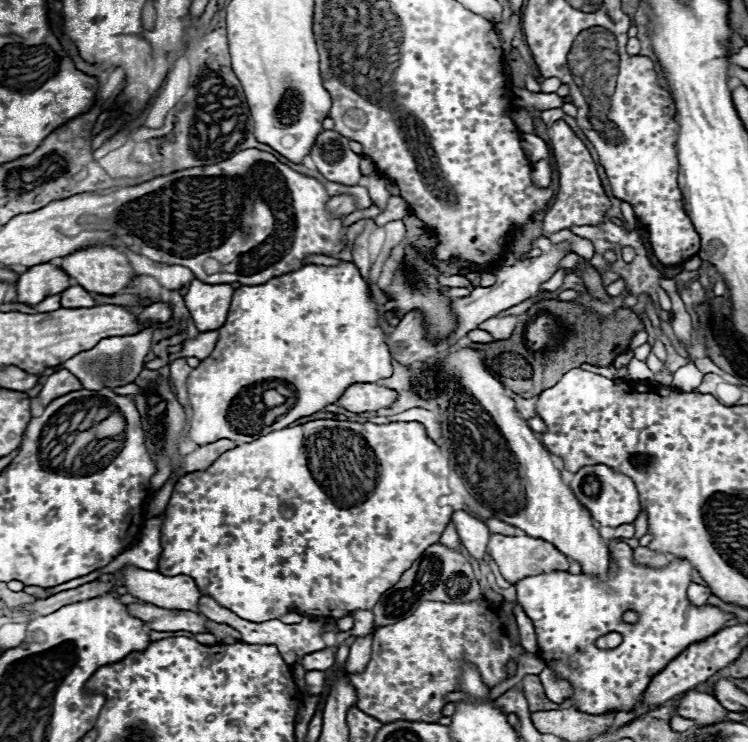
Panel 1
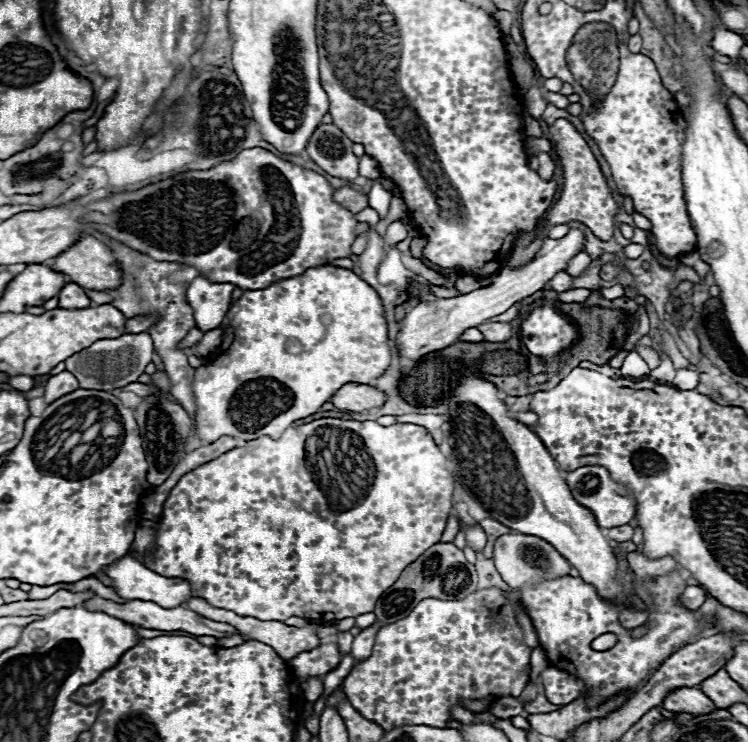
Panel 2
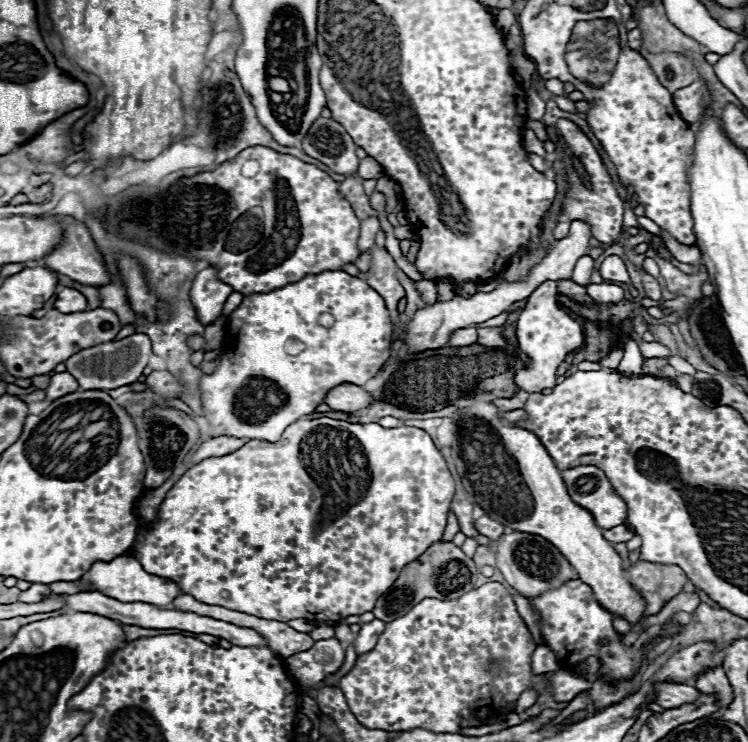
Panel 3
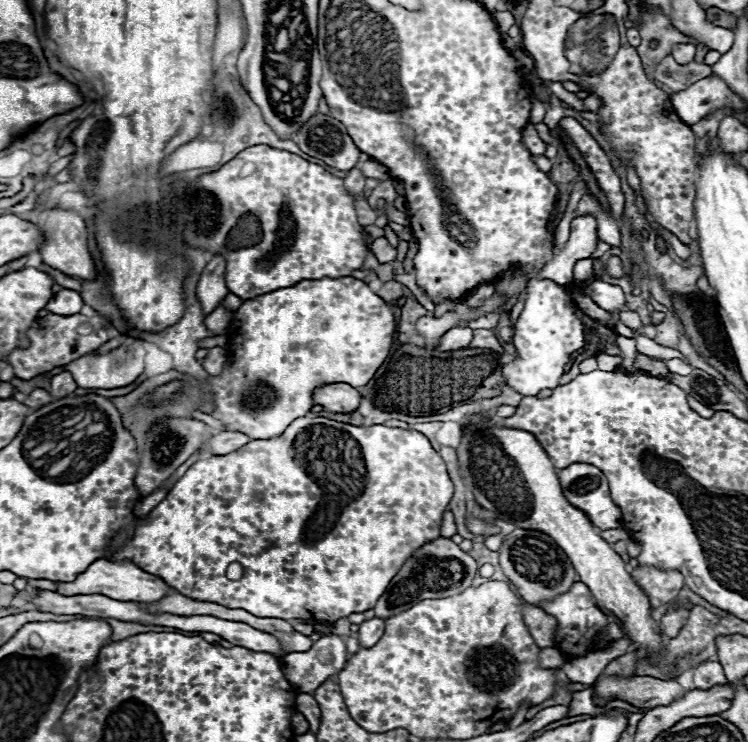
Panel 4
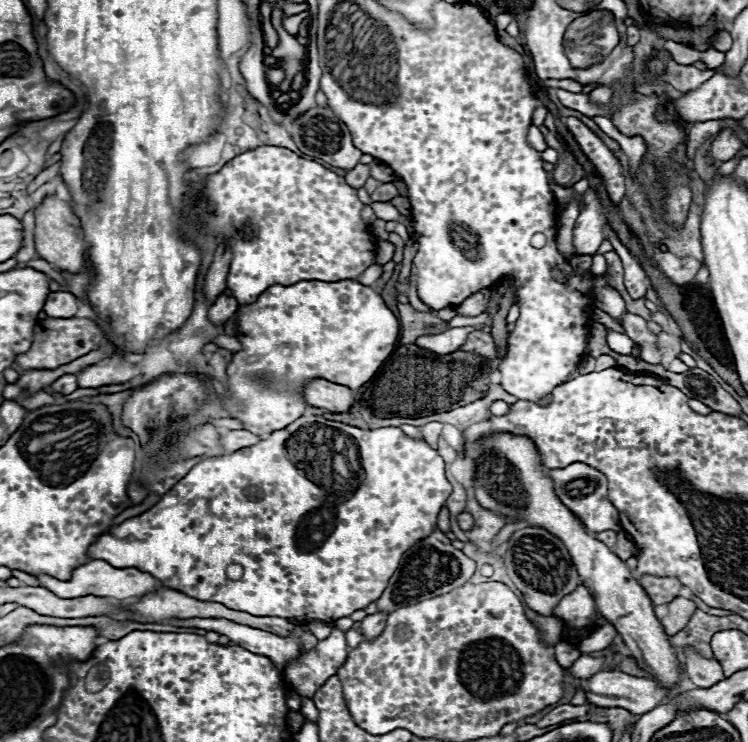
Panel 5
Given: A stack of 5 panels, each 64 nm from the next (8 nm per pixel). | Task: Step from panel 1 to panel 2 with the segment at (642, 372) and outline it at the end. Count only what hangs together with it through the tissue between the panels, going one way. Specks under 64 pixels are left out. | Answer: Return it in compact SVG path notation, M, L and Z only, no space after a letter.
M632 348L632 350L628 352L628 356L624 358L620 372L622 372L622 376L628 376L628 370L630 370L630 376L632 376L634 380L642 380L642 378L648 378L648 368L646 368L646 376L642 376L642 368L644 368L644 362L642 362L642 358L638 356L636 348Z

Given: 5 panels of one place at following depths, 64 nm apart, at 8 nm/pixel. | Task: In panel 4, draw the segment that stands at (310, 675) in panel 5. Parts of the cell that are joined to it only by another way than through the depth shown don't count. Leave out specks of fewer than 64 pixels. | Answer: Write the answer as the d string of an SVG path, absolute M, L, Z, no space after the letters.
M328 634L306 652L292 652L284 658L284 676L298 692L312 694L324 680L340 672L348 660L342 636Z

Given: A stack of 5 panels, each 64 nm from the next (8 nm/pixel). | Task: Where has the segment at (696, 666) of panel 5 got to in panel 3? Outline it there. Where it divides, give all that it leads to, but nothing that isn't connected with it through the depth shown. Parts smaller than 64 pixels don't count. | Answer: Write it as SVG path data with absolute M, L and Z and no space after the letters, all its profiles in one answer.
M712 666L706 668L698 674L696 684L694 684L700 692L712 692L714 696L720 696L720 704L730 704L732 702L732 686L722 670L722 666Z

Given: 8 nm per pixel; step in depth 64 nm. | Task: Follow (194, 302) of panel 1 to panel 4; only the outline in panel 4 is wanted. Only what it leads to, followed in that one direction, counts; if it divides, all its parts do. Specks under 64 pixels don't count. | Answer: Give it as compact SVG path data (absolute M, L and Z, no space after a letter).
M216 254L212 258L212 262L208 262L208 266L204 268L204 272L200 276L196 294L202 302L204 314L210 314L228 294L228 288L224 282L224 270L226 270L226 258Z

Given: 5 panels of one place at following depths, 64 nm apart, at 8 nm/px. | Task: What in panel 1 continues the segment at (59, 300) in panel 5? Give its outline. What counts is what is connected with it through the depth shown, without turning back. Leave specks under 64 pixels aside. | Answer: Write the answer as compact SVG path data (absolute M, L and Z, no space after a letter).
M72 284L70 288L66 288L60 294L60 298L62 298L60 304L64 308L92 308L92 304L96 304L94 298L82 286L78 286L78 284Z

